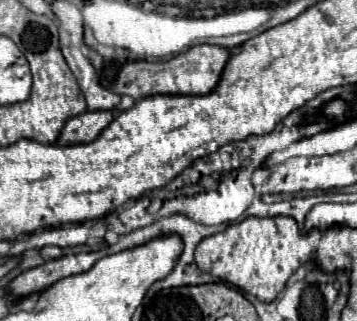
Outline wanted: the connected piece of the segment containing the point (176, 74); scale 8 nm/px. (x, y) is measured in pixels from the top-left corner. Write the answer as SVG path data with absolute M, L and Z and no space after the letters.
M195 45L189 51L177 55L169 61L157 61L157 63L131 61L131 63L125 63L121 67L121 71L117 73L117 77L113 81L113 91L117 95L131 95L133 99L143 99L149 95L177 95L177 93L205 95L217 85L229 55L231 55L231 51L223 49L223 47Z

